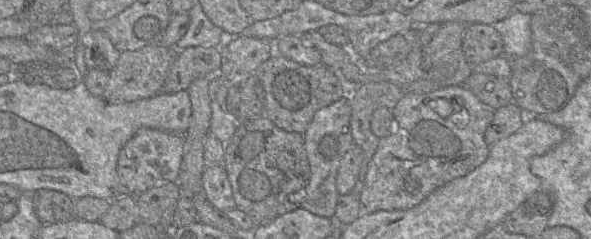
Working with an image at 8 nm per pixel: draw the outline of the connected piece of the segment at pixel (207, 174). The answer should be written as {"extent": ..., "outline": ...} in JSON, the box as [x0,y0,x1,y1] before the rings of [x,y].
{"extent":[202,164,236,212],"outline":[[[206,164],[202,184],[205,197],[218,210],[226,212],[236,207],[232,187],[223,165]]]}

